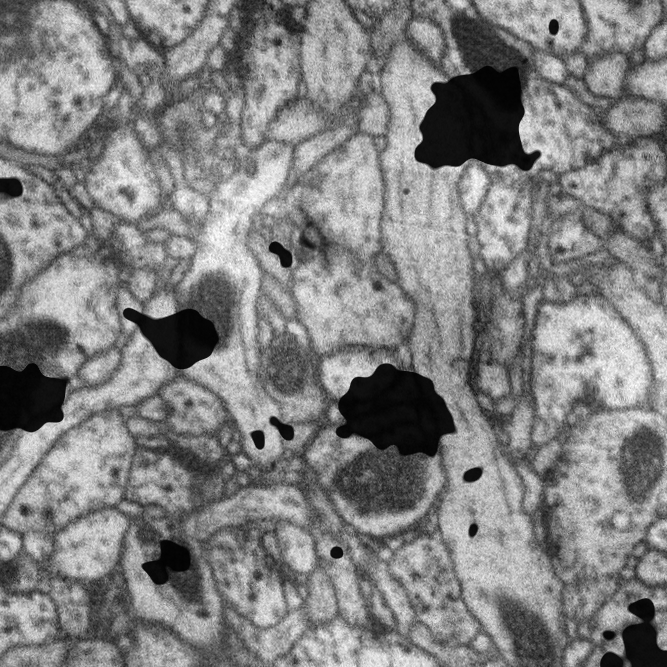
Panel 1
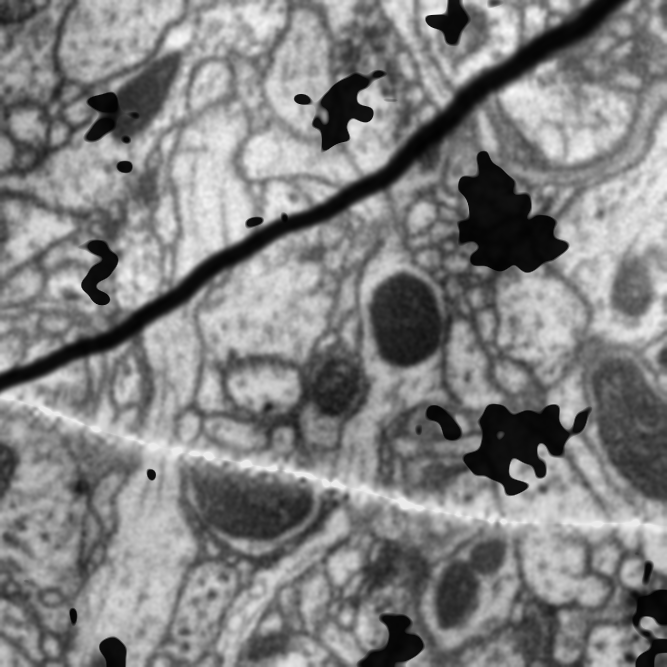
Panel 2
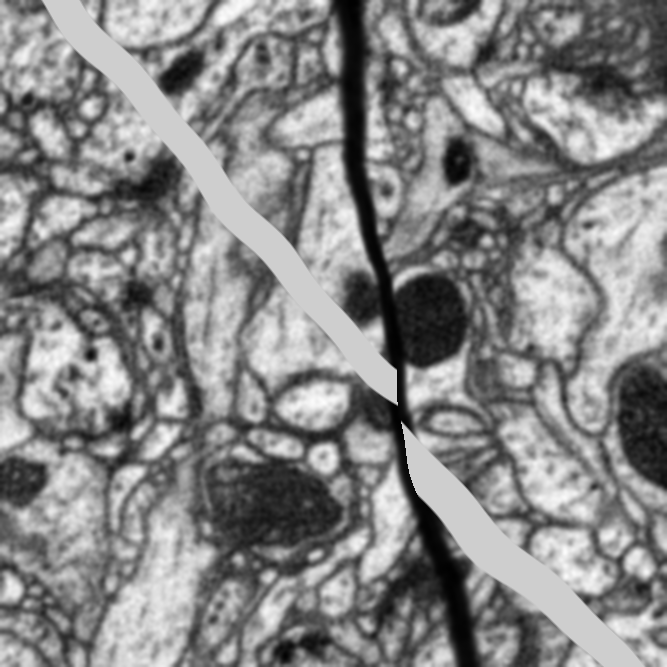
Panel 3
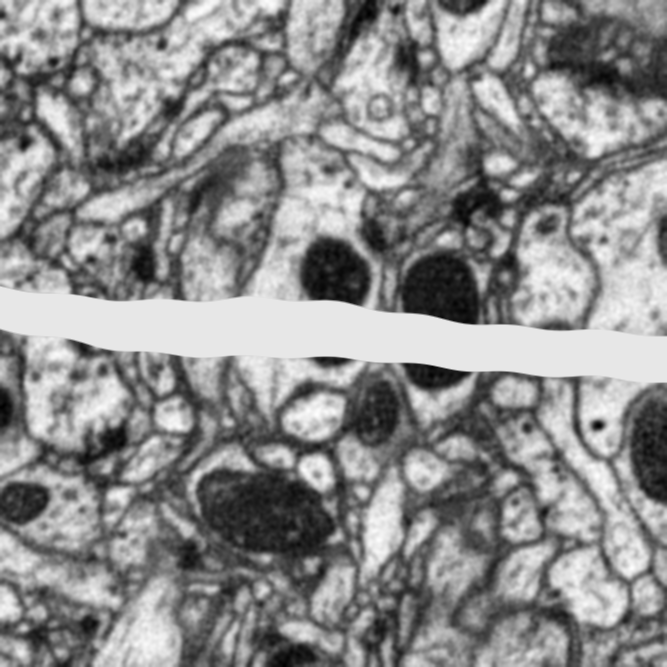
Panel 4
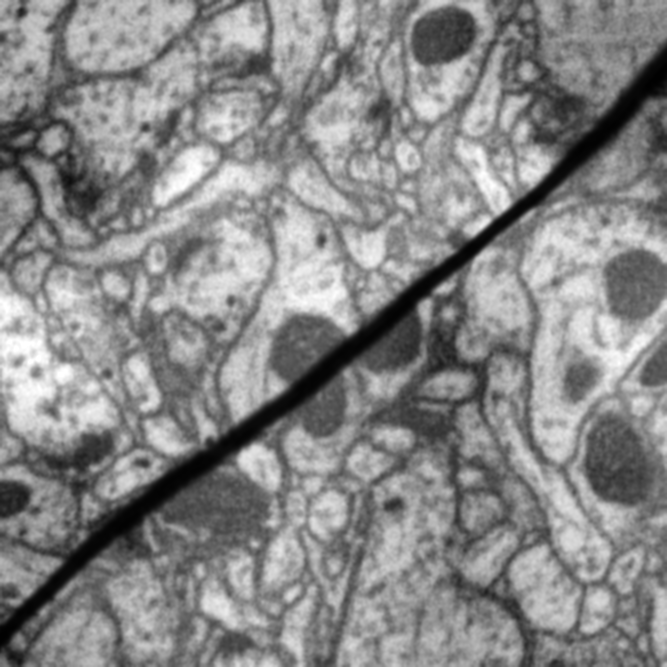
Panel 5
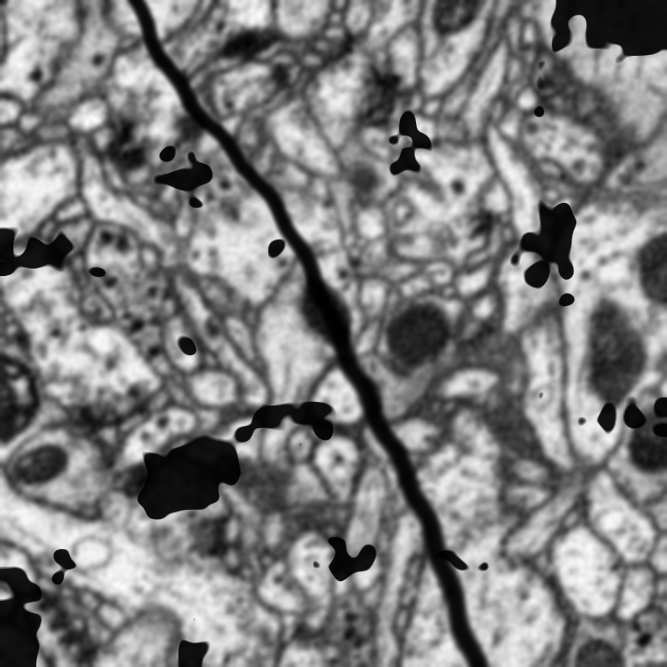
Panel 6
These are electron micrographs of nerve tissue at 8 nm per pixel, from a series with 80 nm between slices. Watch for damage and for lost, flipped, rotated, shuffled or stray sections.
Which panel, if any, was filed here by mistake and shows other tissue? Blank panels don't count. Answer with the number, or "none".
none

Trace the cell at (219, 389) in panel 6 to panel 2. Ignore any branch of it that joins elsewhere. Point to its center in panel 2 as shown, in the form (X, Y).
(128, 386)

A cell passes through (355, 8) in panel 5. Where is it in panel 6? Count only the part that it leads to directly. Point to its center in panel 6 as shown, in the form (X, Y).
(359, 11)

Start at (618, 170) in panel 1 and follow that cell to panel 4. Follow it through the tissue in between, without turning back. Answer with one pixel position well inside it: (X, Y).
(64, 192)

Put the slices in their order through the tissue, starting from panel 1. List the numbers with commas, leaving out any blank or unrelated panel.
1, 2, 3, 4, 5, 6

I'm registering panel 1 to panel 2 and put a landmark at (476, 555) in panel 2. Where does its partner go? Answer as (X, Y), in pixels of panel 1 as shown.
(162, 534)

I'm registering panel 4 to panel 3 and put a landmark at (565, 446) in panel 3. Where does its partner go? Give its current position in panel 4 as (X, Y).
(578, 467)

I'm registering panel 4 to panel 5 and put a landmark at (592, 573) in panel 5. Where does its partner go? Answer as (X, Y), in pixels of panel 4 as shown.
(640, 568)

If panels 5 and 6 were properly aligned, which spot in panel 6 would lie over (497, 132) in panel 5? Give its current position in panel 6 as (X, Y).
(507, 97)

